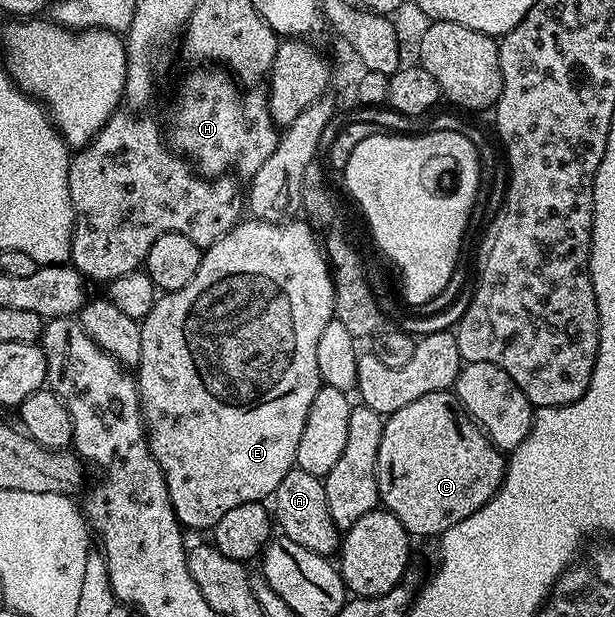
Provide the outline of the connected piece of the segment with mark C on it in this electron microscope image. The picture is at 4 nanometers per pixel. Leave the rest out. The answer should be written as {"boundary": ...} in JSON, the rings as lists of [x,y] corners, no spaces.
{"boundary":[[[453,392],[429,393],[420,399],[416,399],[416,403],[408,403],[408,407],[400,407],[400,411],[391,413],[385,418],[380,435],[380,451],[376,459],[378,499],[388,512],[396,515],[396,519],[400,519],[400,523],[406,528],[411,538],[431,537],[431,539],[434,539],[444,531],[448,531],[448,527],[452,527],[452,523],[460,523],[460,519],[468,519],[468,515],[472,515],[480,507],[484,507],[484,503],[488,503],[488,499],[492,499],[494,492],[501,487],[502,476],[505,473],[506,461],[504,460],[503,450],[497,449],[489,437],[470,420],[470,414],[463,409]]]}

